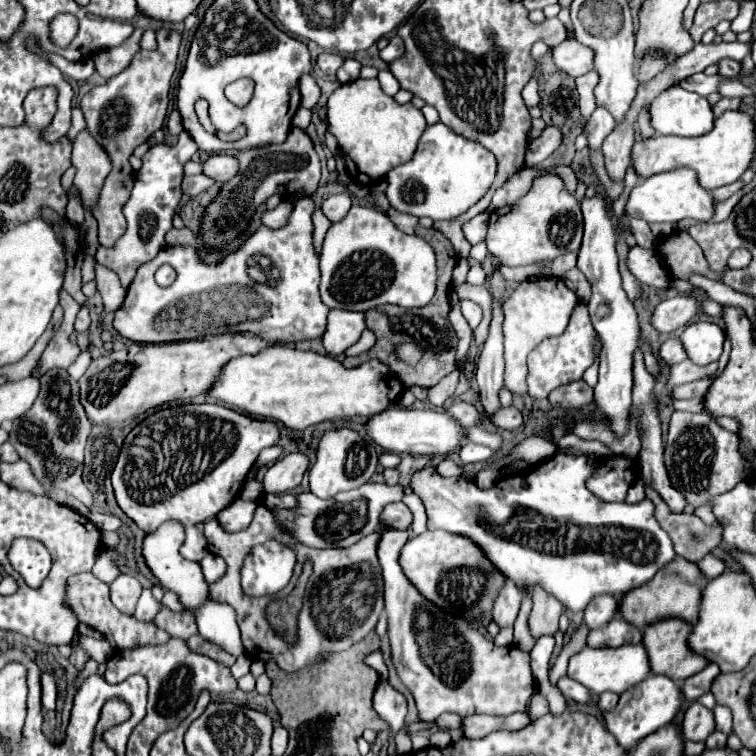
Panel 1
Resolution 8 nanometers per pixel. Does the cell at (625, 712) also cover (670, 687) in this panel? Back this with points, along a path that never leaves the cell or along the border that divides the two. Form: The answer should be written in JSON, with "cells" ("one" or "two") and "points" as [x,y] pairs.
{"cells":"one","points":[[647,699]]}

